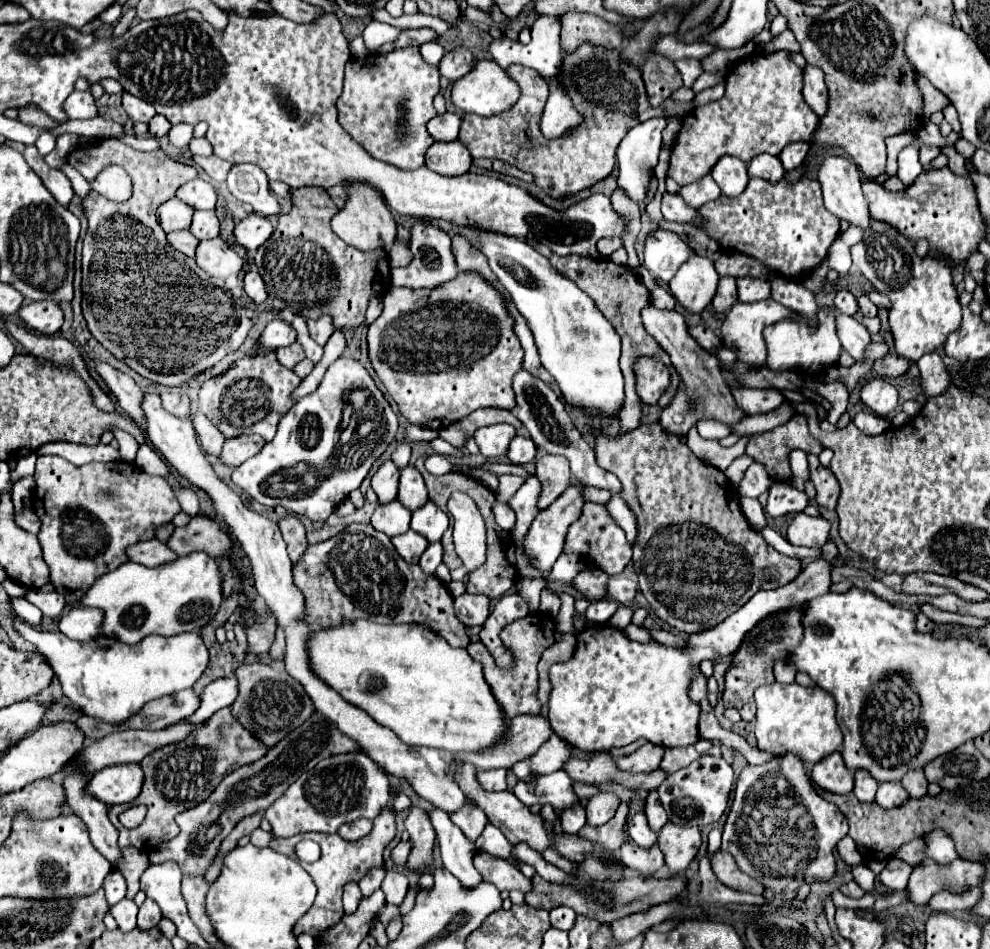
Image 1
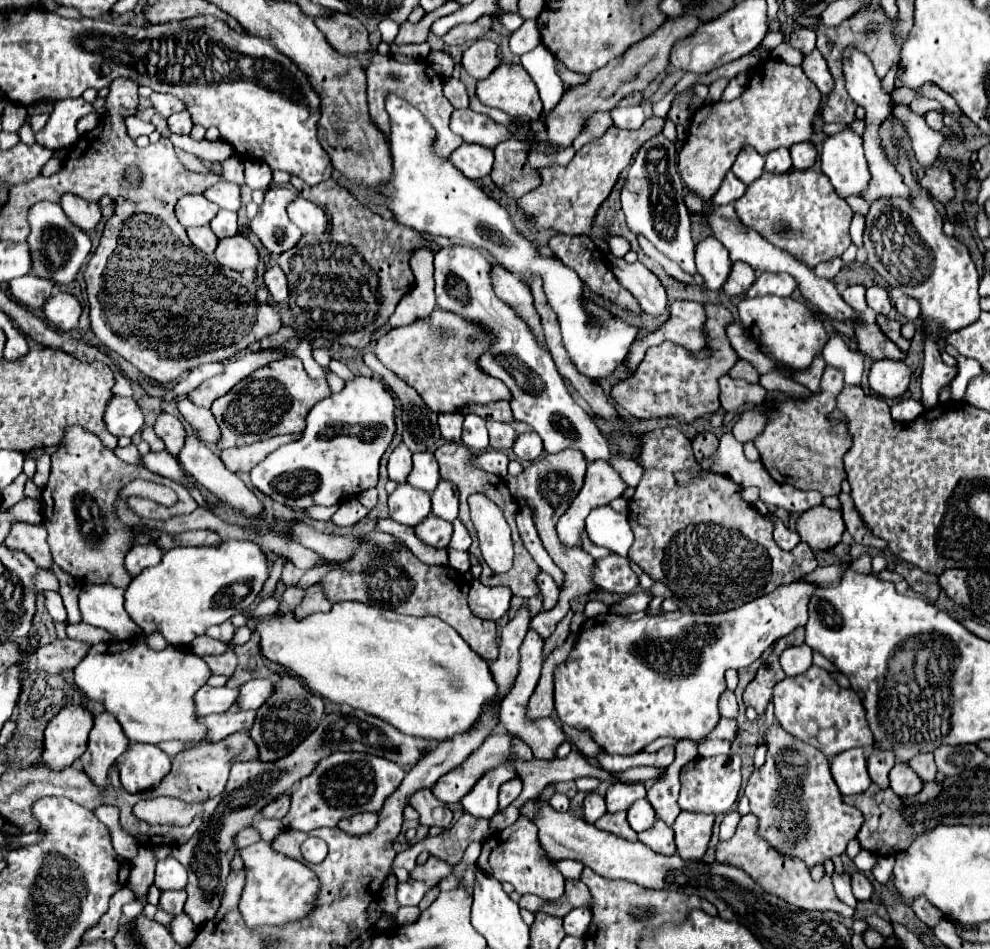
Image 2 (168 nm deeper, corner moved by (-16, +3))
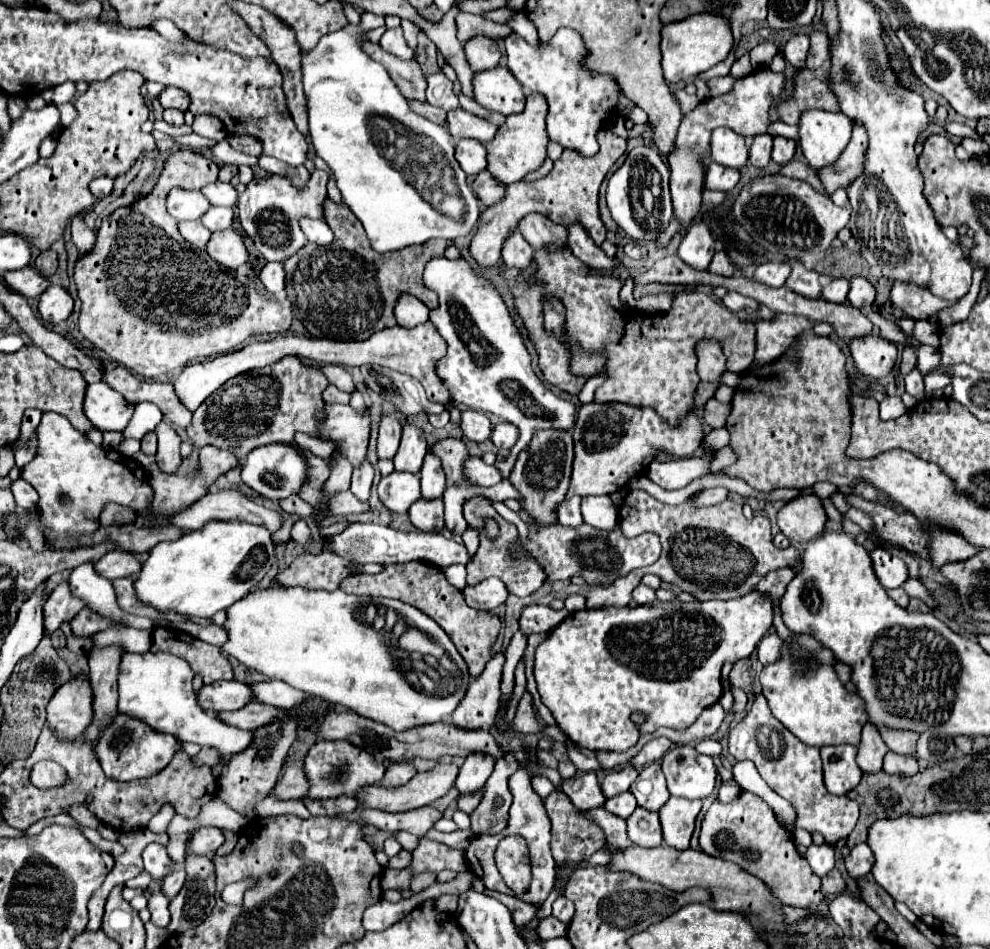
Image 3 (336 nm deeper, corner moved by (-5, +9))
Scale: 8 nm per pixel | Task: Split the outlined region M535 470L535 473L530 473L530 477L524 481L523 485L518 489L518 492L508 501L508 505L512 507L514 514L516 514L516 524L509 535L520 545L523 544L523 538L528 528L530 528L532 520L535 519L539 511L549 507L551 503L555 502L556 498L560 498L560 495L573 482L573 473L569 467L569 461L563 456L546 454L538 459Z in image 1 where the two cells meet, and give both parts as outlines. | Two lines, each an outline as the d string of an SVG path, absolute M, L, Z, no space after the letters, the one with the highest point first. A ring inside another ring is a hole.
M546 454L538 459L535 470L542 485L539 509L546 509L571 485L573 473L565 457L552 454Z
M530 473L530 477L524 481L518 492L508 501L508 505L516 514L516 524L509 535L520 545L523 544L523 538L530 528L532 520L541 511L539 509L541 487L536 473Z

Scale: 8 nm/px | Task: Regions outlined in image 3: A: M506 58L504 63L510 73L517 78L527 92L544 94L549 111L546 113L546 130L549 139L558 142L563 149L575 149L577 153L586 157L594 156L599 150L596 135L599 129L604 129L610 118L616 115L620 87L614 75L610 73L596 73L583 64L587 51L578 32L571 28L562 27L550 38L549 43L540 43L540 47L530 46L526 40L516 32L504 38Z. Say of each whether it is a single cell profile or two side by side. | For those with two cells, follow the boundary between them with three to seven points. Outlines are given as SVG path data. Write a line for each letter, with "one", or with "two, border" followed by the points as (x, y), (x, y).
A: one

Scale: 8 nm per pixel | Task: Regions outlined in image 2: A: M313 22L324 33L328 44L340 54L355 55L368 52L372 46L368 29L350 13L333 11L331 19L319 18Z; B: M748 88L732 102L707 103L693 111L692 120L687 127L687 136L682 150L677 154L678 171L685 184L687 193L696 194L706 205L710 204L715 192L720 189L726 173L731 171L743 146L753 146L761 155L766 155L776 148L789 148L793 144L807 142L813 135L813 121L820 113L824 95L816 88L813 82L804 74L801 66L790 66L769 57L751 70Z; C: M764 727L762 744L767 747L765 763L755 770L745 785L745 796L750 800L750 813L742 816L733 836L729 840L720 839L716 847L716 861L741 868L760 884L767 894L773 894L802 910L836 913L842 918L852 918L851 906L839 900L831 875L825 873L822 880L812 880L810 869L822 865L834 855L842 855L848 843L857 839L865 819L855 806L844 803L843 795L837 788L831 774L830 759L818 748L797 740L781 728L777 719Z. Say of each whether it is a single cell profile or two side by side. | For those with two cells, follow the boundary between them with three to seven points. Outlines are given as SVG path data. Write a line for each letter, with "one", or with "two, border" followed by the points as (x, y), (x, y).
A: one
B: one
C: two, border (750, 813), (758, 819), (758, 832), (772, 847), (779, 852), (798, 857), (809, 869)

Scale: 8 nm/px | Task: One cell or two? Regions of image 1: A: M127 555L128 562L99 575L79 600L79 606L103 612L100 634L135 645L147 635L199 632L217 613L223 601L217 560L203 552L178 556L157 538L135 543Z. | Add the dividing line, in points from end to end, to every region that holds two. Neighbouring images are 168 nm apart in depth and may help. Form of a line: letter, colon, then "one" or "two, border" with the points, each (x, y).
A: two, border (179, 558), (157, 566), (147, 566), (140, 562), (129, 560)

